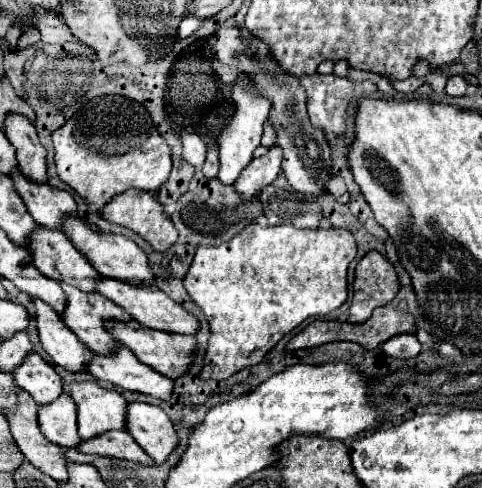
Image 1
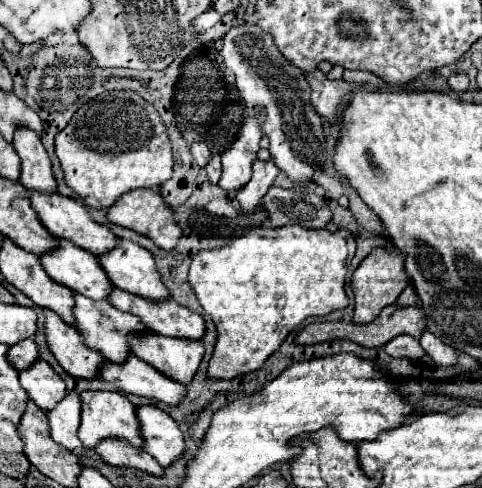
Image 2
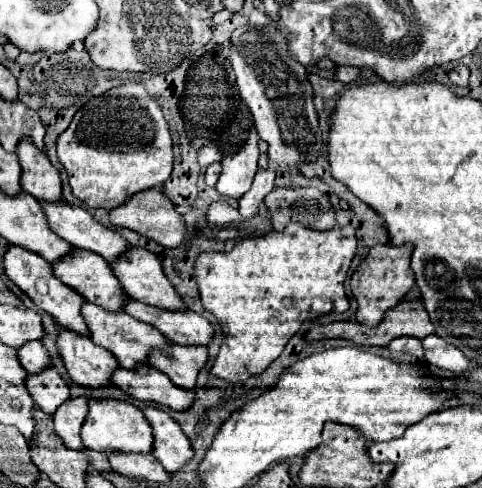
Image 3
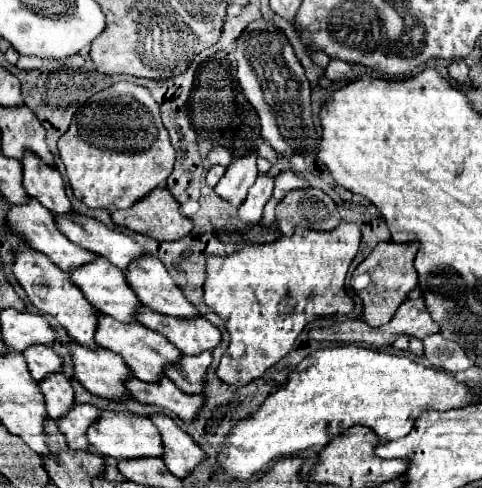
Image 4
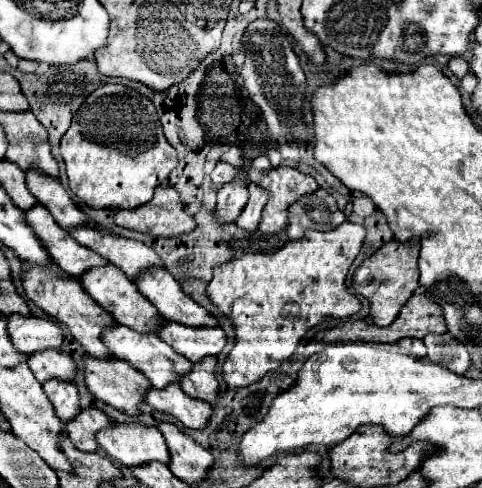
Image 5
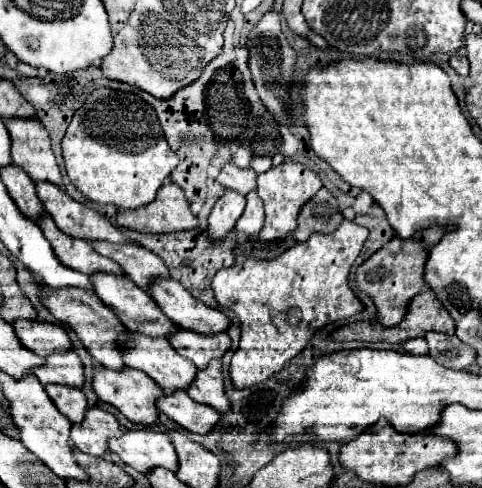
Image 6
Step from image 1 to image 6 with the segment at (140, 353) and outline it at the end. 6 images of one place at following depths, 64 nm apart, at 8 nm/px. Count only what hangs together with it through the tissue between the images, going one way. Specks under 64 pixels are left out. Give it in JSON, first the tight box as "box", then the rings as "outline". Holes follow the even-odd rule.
{"box":[186,360,228,412],"outline":[[[212,360],[208,368],[202,368],[196,372],[196,380],[192,380],[192,386],[188,386],[186,392],[192,400],[208,404],[218,412],[226,412],[228,398],[224,394],[224,380],[220,370],[222,370],[220,360]]]}

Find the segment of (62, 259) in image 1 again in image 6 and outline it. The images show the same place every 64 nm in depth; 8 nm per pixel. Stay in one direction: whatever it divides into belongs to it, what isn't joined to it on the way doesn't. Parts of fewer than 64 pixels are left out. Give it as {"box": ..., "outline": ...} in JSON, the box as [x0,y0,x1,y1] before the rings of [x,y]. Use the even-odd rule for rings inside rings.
{"box":[92,272,176,338],"outline":[[[94,272],[92,274],[92,284],[96,284],[96,292],[94,294],[108,308],[112,308],[112,312],[116,312],[116,316],[126,326],[126,330],[156,338],[156,336],[168,336],[176,328],[176,324],[172,324],[172,320],[168,320],[164,316],[164,312],[156,306],[156,302],[140,286],[132,284],[132,280],[128,280],[128,276],[112,274],[112,272]]]}

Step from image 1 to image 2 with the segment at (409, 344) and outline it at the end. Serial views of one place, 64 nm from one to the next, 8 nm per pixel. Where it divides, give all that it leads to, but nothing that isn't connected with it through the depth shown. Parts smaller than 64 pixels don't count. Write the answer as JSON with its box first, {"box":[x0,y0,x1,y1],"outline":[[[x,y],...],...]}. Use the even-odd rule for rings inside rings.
{"box":[384,336,426,360],"outline":[[[396,336],[394,340],[390,340],[386,346],[384,346],[386,354],[390,354],[392,358],[410,358],[410,360],[418,360],[422,358],[426,352],[422,350],[420,342],[414,338],[414,336]]]}

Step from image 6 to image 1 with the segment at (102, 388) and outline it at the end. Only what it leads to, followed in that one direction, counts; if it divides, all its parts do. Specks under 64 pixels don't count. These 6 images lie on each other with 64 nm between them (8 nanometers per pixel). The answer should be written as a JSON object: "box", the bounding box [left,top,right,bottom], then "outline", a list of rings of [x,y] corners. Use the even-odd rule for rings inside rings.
{"box":[32,300,92,372],"outline":[[[32,300],[34,304],[34,320],[38,326],[42,348],[50,354],[50,358],[60,364],[62,368],[70,372],[80,372],[86,368],[88,360],[92,358],[92,352],[80,344],[74,332],[66,328],[66,324],[60,320],[60,316],[42,300]]]}

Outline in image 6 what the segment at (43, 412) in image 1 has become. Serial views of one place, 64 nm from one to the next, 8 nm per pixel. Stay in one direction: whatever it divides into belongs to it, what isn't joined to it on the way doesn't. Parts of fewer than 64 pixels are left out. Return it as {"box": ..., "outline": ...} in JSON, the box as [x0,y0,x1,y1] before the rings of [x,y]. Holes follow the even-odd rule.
{"box":[70,408,122,456],"outline":[[[88,408],[84,420],[72,426],[70,440],[74,446],[86,454],[102,456],[108,450],[108,440],[122,434],[122,426],[118,420],[100,408]]]}

